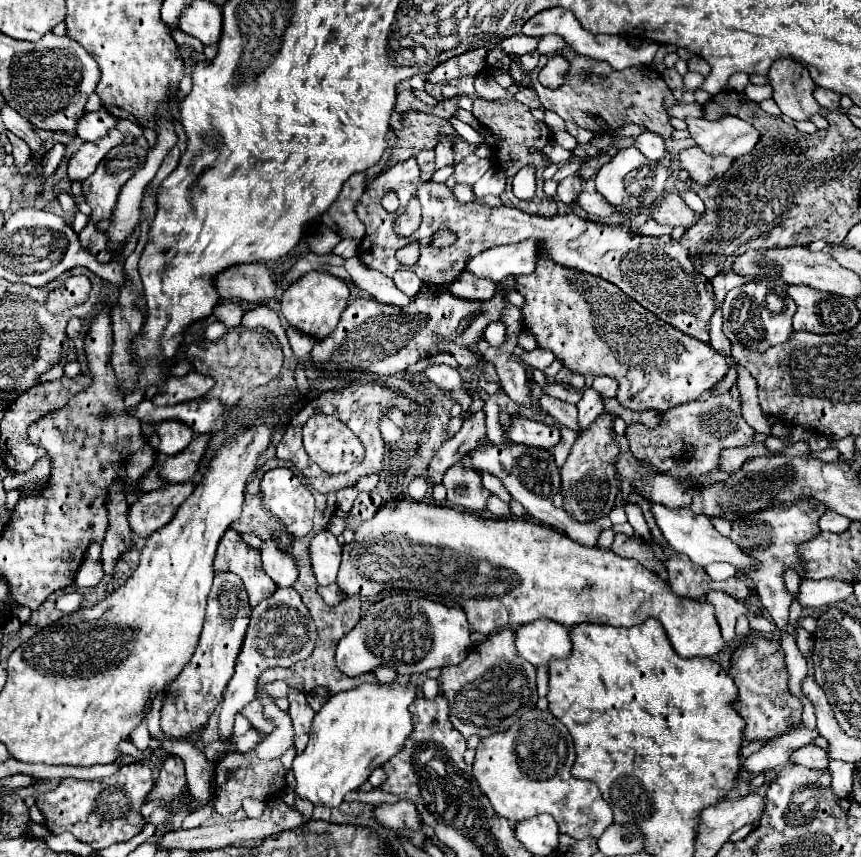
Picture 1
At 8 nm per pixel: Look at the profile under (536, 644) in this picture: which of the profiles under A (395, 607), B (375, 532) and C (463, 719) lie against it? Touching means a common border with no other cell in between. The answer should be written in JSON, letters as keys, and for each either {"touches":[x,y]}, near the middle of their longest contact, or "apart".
{"A":"apart","B":{"touches":[546,618]},"C":{"touches":[519,654]}}

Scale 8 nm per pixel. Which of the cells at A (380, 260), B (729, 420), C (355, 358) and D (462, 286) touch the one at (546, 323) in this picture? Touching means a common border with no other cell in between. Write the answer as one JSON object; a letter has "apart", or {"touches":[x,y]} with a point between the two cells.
{"A":{"touches":[627,295]},"B":{"touches":[679,403]},"C":{"touches":[515,281]},"D":"apart"}

